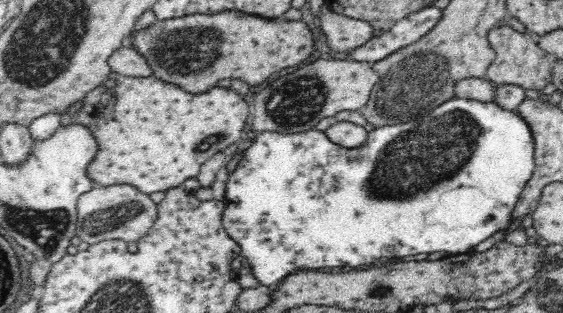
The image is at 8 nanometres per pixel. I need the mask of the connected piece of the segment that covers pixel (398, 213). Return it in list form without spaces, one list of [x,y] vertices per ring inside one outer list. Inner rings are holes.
[[[456,96],[443,102],[431,113],[410,123],[381,126],[368,134],[368,140],[360,148],[342,148],[336,146],[324,132],[308,130],[304,134],[278,134],[262,132],[256,142],[244,152],[238,168],[230,174],[226,185],[226,210],[224,210],[224,230],[241,248],[241,258],[248,261],[248,267],[261,285],[277,286],[292,272],[302,272],[304,268],[358,268],[372,264],[380,258],[402,258],[412,254],[432,254],[450,252],[454,257],[473,250],[500,230],[508,230],[513,221],[513,212],[518,209],[518,202],[523,188],[535,171],[535,142],[528,123],[517,110],[506,110],[495,102],[480,102],[476,99],[461,99]],[[410,146],[420,150],[418,158],[410,158]]]

